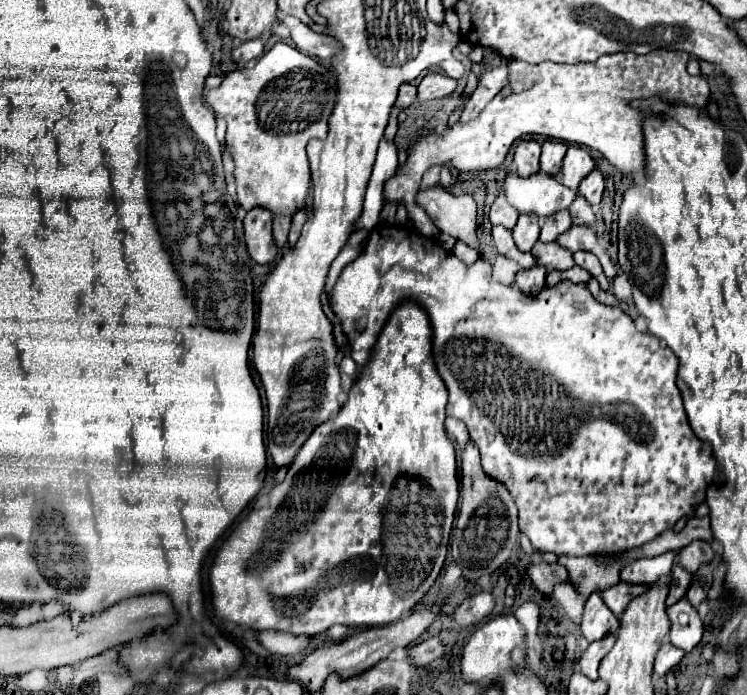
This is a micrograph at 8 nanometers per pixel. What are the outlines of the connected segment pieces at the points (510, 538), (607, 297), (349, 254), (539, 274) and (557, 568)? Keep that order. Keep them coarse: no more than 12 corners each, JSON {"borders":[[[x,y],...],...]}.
{"borders":[[[476,447],[462,451],[450,551],[466,581],[500,569],[518,511]],[[596,279],[586,285],[599,302],[622,307],[626,305],[612,293],[602,291]],[[356,231],[332,261],[325,284],[332,287],[348,261],[360,255],[368,231]],[[522,269],[516,285],[526,295],[538,295],[546,285],[546,269]],[[536,563],[528,575],[536,589],[550,595],[556,583],[566,583],[560,563]]]}

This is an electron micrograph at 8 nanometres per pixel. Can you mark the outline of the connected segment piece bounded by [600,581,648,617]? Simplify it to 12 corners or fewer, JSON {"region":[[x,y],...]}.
{"region":[[620,583],[604,589],[604,603],[616,617],[648,585]]}

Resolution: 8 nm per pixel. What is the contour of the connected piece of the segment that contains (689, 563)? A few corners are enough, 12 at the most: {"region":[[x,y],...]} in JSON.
{"region":[[694,541],[680,551],[680,565],[696,573],[714,559],[712,547]]}

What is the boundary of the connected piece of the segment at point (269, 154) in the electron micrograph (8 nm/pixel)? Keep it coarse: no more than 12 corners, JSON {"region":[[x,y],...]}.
{"region":[[276,43],[204,101],[244,211],[294,215],[336,79]]}

